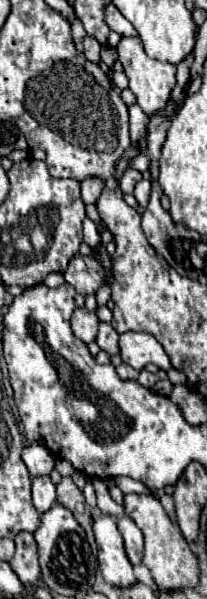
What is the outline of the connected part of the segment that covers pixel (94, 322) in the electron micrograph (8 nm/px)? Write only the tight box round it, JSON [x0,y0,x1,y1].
[71,308,99,344]

